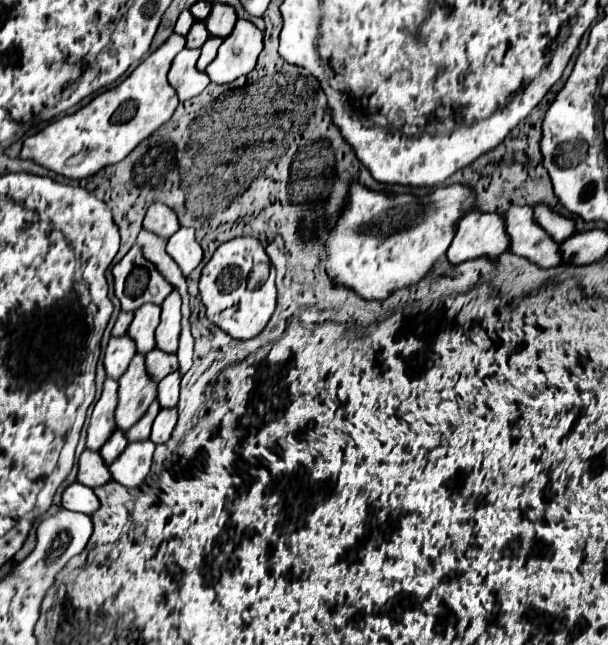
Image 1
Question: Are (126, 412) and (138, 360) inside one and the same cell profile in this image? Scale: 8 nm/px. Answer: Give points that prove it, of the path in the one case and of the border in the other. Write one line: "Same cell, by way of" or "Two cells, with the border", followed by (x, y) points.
Same cell, by way of (131, 405), (135, 383)

